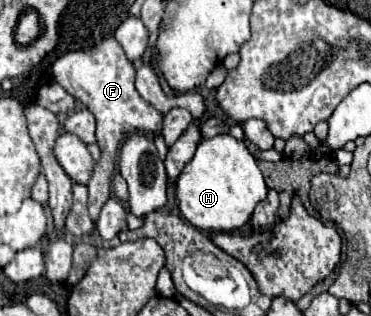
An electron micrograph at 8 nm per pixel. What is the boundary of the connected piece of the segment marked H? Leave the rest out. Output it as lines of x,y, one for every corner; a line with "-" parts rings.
228,134
202,140
176,184
176,200
184,218
192,226
208,232
234,232
244,228
252,218
256,204
266,200
266,196
268,186
256,164
256,158
240,140

